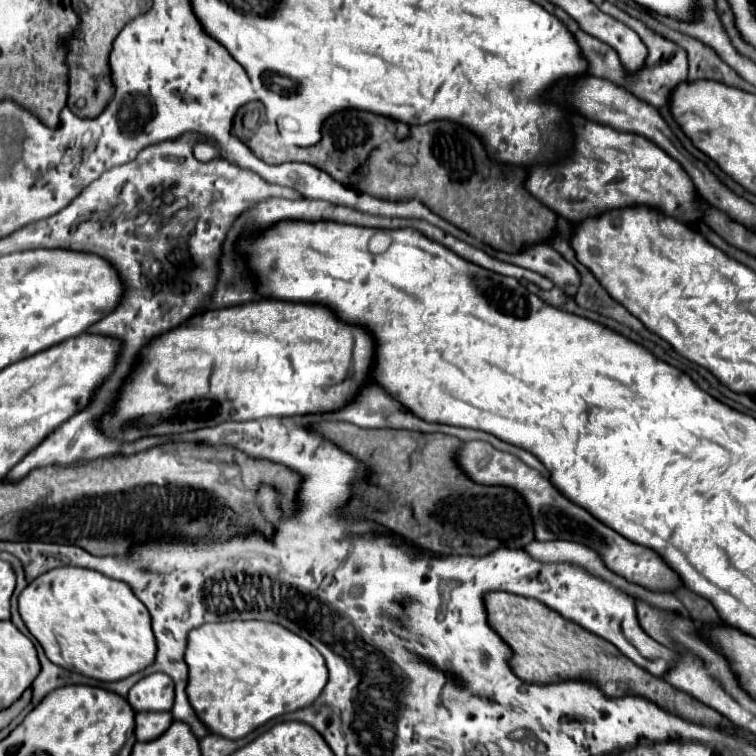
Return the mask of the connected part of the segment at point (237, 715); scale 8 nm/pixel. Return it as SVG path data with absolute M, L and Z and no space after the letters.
M264 619L206 623L188 635L188 699L204 725L222 737L240 739L272 717L308 707L328 683L324 657L306 639Z

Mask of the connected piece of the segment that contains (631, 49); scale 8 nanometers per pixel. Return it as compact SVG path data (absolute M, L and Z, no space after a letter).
M624 29L624 67L626 69L640 69L640 65L644 65L644 53L648 53L644 49L644 43L640 41L640 37L636 37L636 33L632 29Z

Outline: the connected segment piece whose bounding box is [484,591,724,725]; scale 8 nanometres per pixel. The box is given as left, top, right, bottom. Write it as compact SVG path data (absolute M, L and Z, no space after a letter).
M492 591L484 595L486 619L488 625L502 637L502 641L510 647L512 657L508 665L512 671L528 681L528 683L552 683L562 679L586 679L596 683L608 697L622 695L642 695L666 711L680 715L684 719L692 719L702 725L724 725L724 717L706 705L700 705L690 695L674 689L664 679L650 675L646 669L632 663L620 651L614 649L608 641L588 633L572 621L562 619L558 613L548 609L536 599L524 599L520 595Z

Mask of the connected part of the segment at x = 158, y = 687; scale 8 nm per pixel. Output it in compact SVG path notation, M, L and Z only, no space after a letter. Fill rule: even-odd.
M152 673L130 689L128 703L134 711L170 711L174 703L174 683L164 673Z

